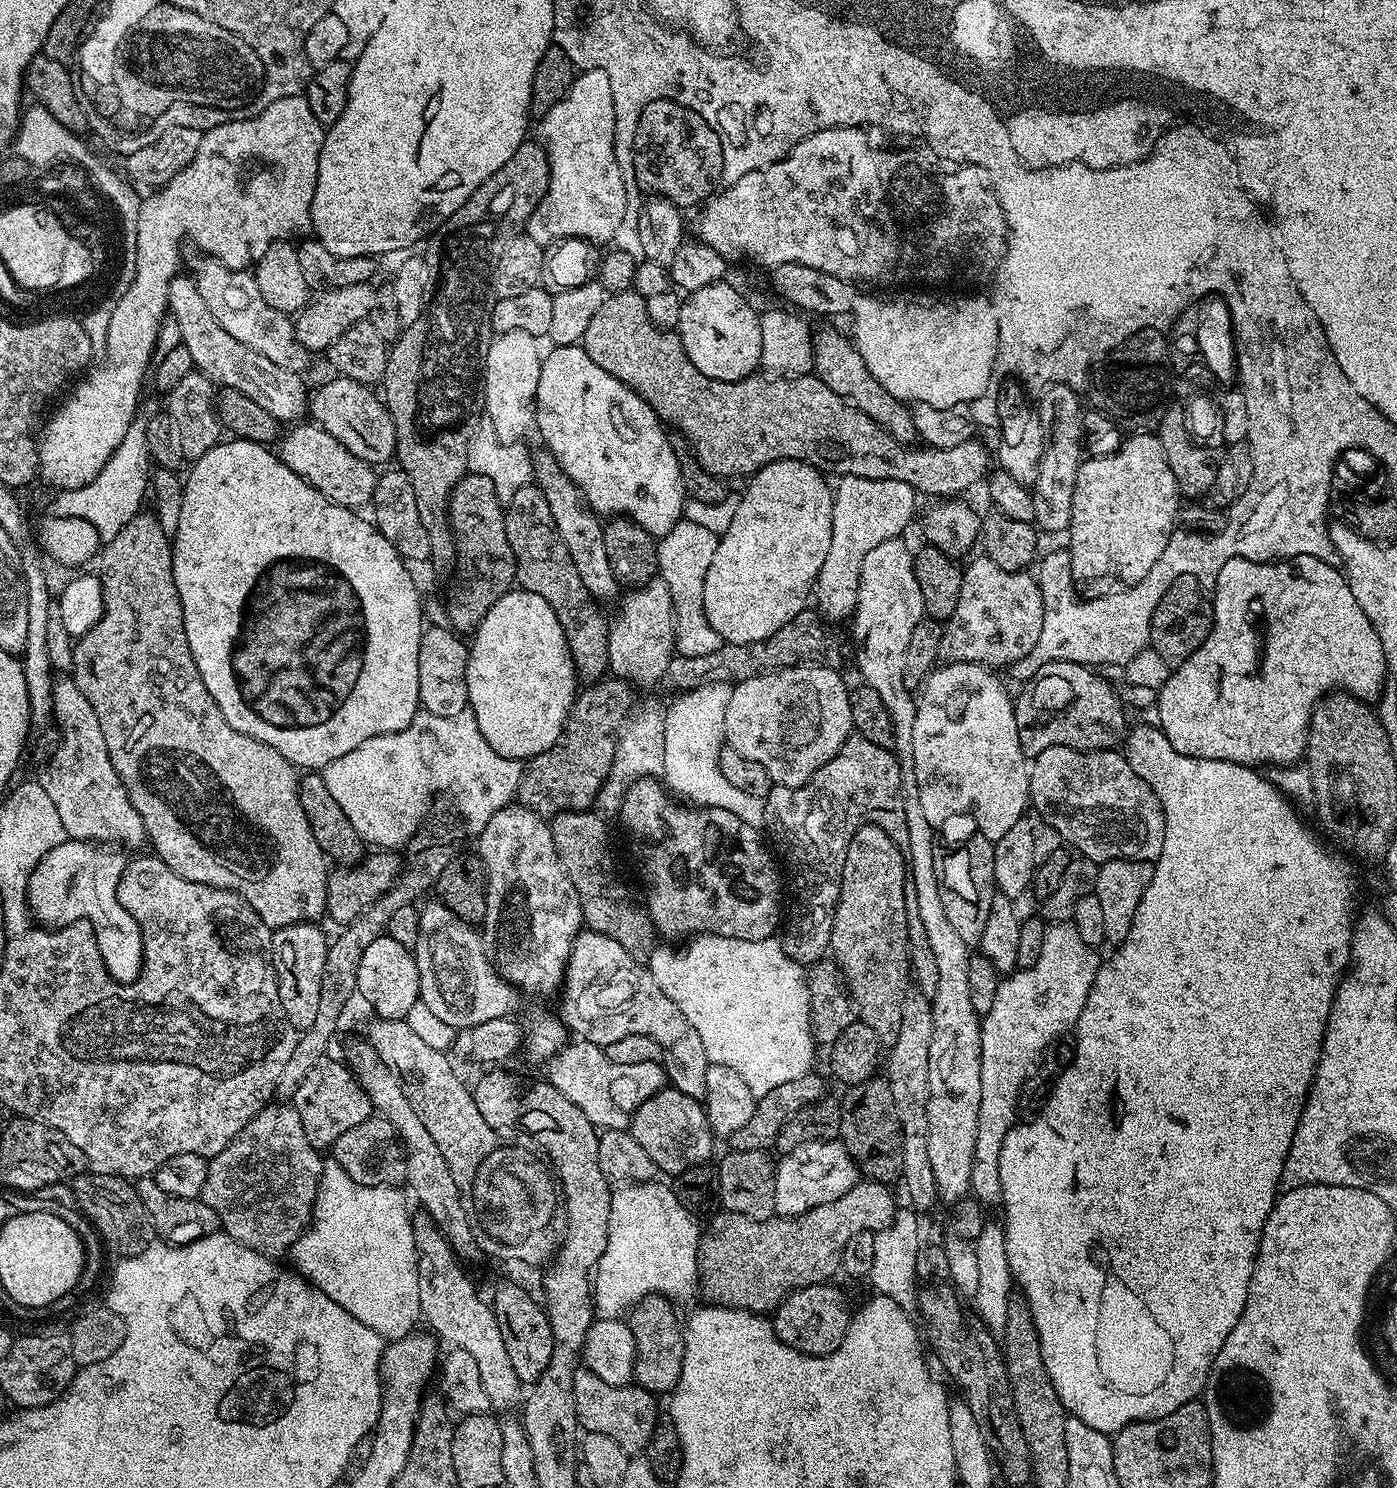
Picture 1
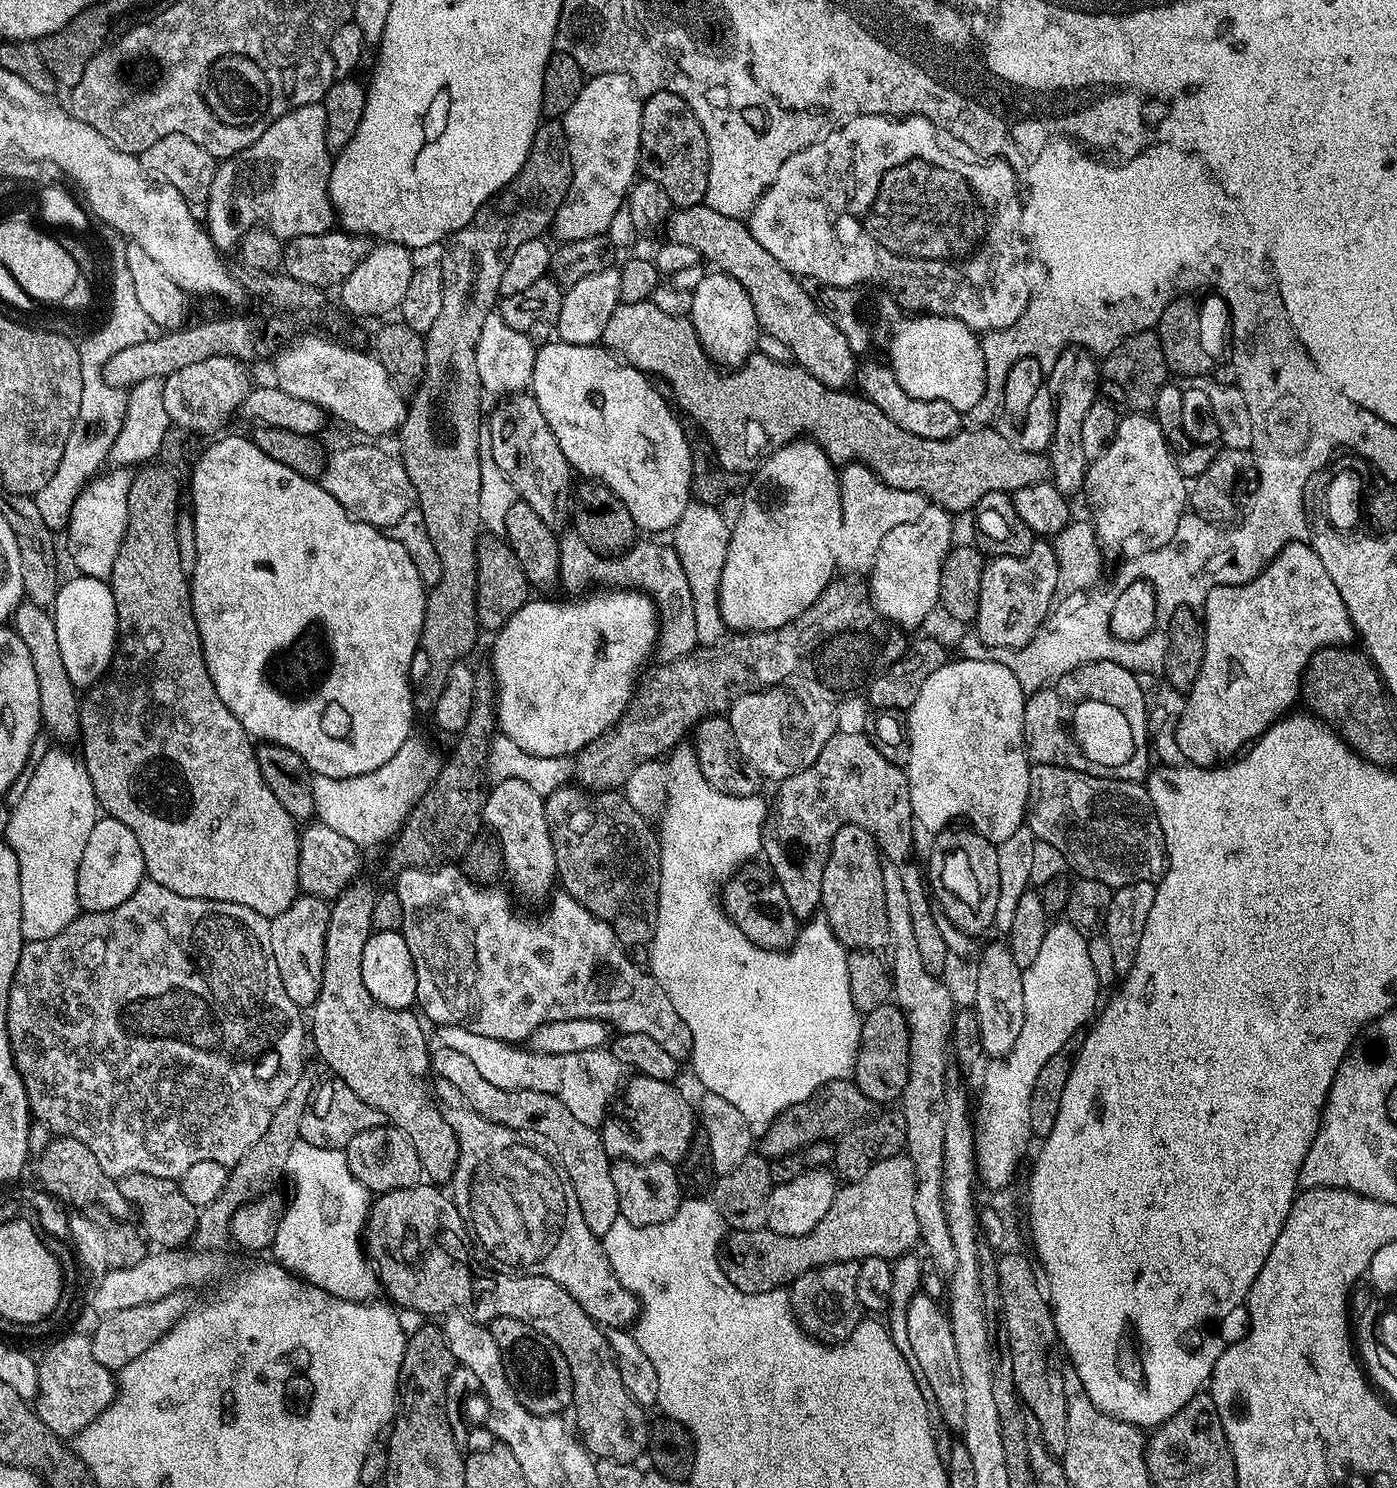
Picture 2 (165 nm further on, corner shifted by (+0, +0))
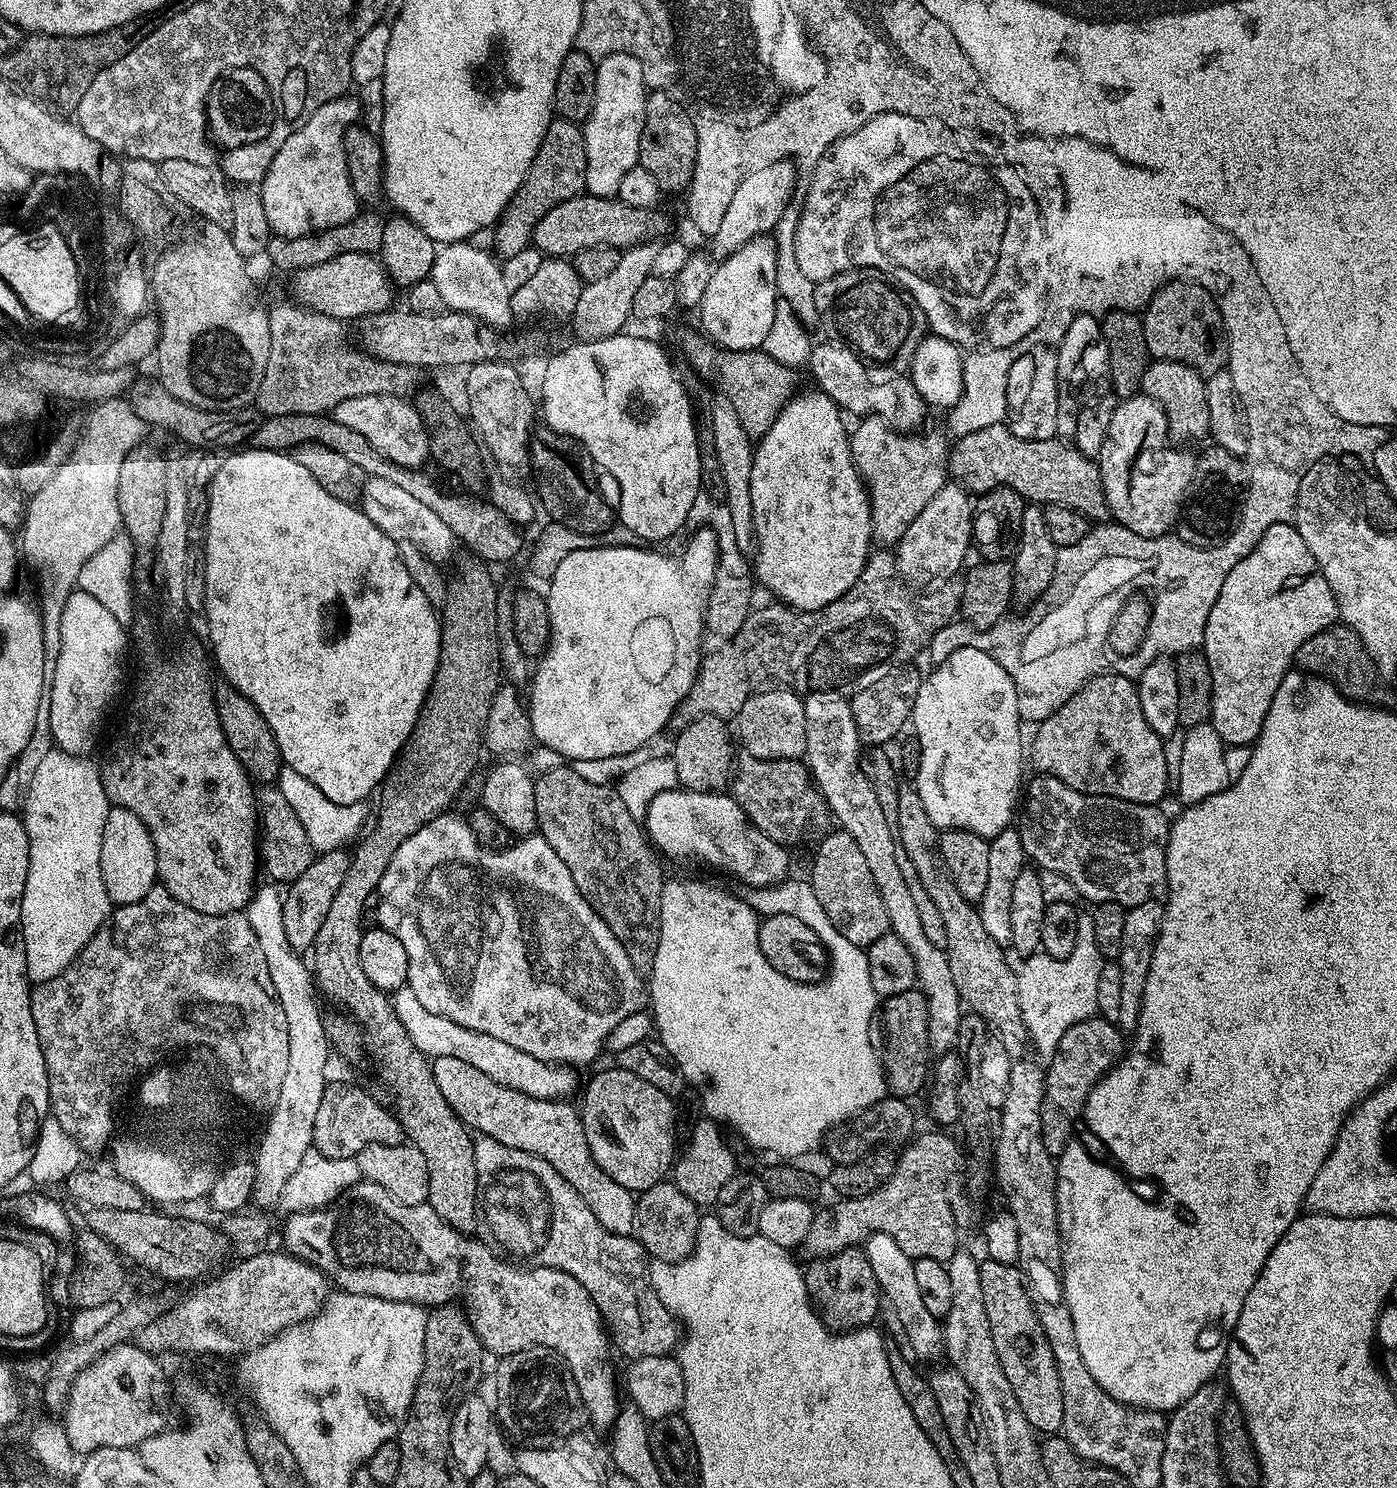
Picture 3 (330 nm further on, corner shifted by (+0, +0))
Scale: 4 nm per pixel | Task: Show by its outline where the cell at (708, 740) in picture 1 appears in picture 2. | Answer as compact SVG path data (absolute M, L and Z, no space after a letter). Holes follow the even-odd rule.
M677 746L672 749L666 760L668 778L667 801L659 817L658 839L660 842L660 893L658 894L658 906L656 907L656 929L652 935L650 953L652 952L652 968L650 975L660 983L666 990L666 998L674 1002L674 1010L678 1010L678 1018L686 1022L686 1026L692 1035L692 1055L690 1065L696 1071L696 1076L700 1079L700 1084L704 1090L718 1094L718 1098L726 1098L726 1102L732 1103L737 1110L742 1110L742 1118L752 1127L753 1133L763 1133L765 1128L769 1128L776 1117L788 1108L793 1108L796 1104L801 1104L806 1098L810 1098L816 1091L828 1084L832 1079L846 1080L851 1077L852 1068L856 1064L856 1051L860 1045L860 1022L862 1014L854 1006L852 996L812 996L812 988L804 988L808 984L808 972L804 968L796 968L794 961L809 961L808 956L800 956L800 952L808 952L808 940L800 940L801 945L795 944L797 950L790 948L787 950L773 950L771 948L759 948L754 946L734 926L734 922L724 913L721 892L725 884L736 875L741 866L747 865L752 856L752 851L759 849L764 835L764 820L768 817L770 807L769 801L763 800L763 795L755 796L731 796L722 794L702 778L698 758L691 747ZM669 759L669 760L668 760ZM832 1067L832 1073L827 1072L827 1068Z

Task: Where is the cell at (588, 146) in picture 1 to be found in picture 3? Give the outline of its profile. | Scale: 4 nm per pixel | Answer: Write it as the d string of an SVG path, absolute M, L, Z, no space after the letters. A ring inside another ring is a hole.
M619 52L598 61L594 106L582 124L586 146L584 187L587 195L615 197L626 170L630 170L639 161L649 91L648 85L644 83L642 62L638 62L638 58Z

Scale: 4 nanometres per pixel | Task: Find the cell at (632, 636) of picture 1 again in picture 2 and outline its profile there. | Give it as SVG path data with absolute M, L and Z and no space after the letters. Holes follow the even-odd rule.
M574 530L567 532L569 533L563 533L559 537L559 581L561 583L565 583L570 588L582 588L590 582L600 582L602 584L599 585L610 588L643 590L651 596L660 622L657 657L660 656L661 661L667 662L677 660L696 650L698 642L695 633L694 598L691 597L686 570L683 569L682 562L679 561L676 549L672 545L646 538L648 540L637 541L624 553L607 556L586 546Z

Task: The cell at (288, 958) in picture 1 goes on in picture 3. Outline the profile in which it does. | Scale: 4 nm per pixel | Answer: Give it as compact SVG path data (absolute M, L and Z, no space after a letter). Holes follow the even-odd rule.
M347 851L322 852L300 877L287 885L288 892L286 888L283 893L283 929L286 930L286 939L295 952L307 953L318 938L318 930L322 930L322 922L330 910L330 902L334 902L338 886L342 886L342 881L346 879L346 870L350 870L350 856Z

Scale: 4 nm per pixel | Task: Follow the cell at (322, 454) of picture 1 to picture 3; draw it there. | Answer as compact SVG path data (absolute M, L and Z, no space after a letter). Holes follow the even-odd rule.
M369 476L365 479L358 504L366 518L370 518L370 522L374 522L374 526L378 526L378 530L385 532L390 539L397 542L414 542L414 546L418 546L435 564L443 565L444 560L453 559L454 537L450 526L446 526L446 522L442 522L442 518L438 518L438 514L434 514L430 506L418 502L418 498L402 490L402 486L396 485L395 482L386 482L386 478Z

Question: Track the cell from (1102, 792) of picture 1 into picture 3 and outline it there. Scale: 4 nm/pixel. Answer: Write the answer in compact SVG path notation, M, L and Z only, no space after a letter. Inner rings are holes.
M1036 774L1033 777L1023 789L1022 815L1018 820L1024 855L1033 865L1070 878L1077 893L1091 902L1113 900L1133 908L1147 900L1167 897L1166 850L1170 820L1159 812L1161 809L1157 805L1139 804L1113 796L1091 796L1066 786L1066 782L1053 776Z

